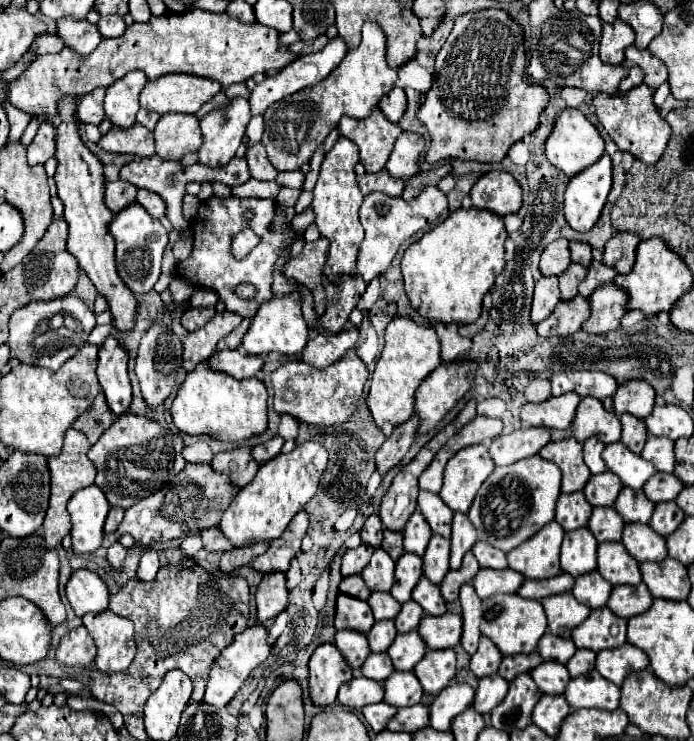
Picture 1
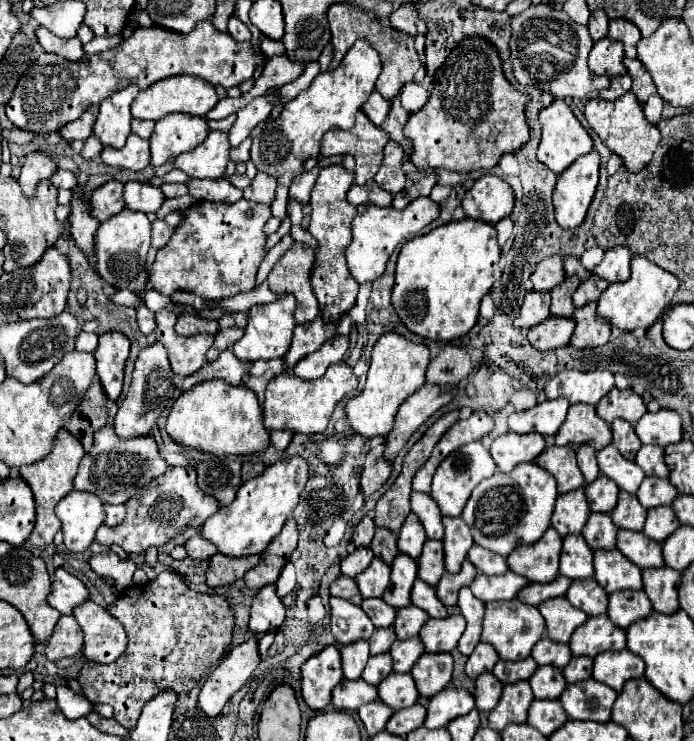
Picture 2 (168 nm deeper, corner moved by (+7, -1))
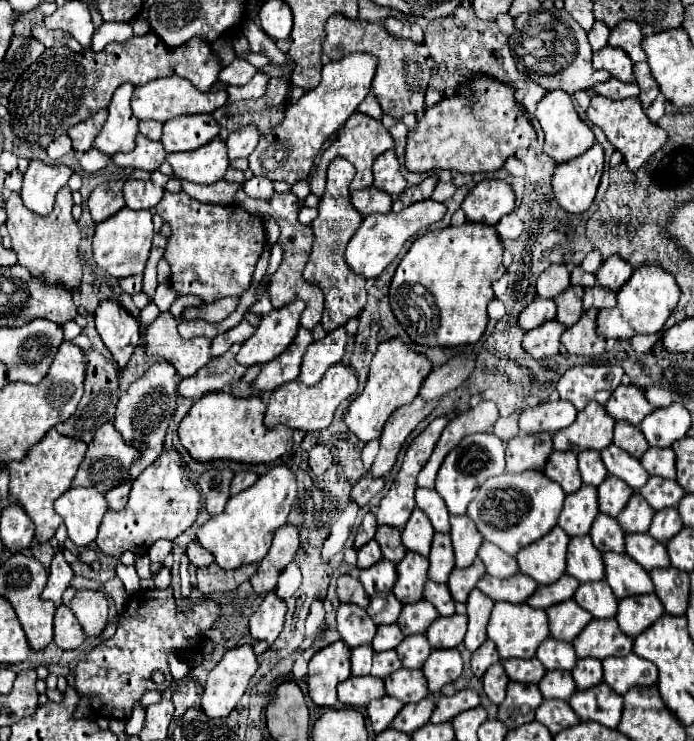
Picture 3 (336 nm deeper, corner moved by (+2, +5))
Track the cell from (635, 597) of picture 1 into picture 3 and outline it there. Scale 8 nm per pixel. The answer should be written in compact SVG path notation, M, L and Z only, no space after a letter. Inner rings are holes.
M651 593L621 599L615 619L627 637L637 637L647 627L651 627L663 613L665 609L661 601L657 599L655 593Z

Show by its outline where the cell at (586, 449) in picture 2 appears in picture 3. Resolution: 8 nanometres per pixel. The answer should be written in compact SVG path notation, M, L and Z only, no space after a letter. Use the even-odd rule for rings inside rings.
M581 451L577 455L579 461L579 473L585 485L599 487L601 481L607 477L607 469L599 457L599 451Z

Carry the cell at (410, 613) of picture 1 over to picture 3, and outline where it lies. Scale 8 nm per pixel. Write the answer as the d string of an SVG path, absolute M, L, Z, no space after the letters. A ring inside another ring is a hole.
M419 601L413 605L403 605L403 611L397 619L397 625L401 627L403 635L413 633L425 633L427 627L437 619L437 609L429 601Z

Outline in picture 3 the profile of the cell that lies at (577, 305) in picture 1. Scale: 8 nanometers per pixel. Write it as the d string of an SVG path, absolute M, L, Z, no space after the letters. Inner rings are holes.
M547 321L539 329L527 331L523 337L523 349L533 357L533 359L545 359L553 357L559 353L561 343L559 337L565 331L565 327L557 321Z

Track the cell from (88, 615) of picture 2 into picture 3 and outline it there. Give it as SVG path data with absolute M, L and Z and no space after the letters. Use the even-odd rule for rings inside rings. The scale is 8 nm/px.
M77 591L71 611L87 635L99 635L107 623L107 597L101 591Z

